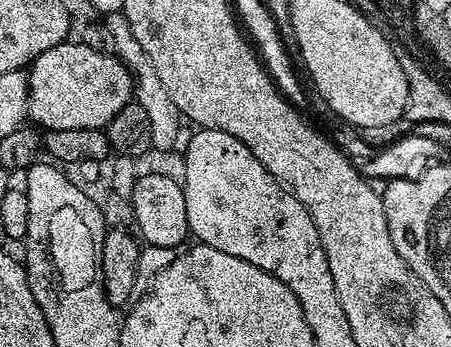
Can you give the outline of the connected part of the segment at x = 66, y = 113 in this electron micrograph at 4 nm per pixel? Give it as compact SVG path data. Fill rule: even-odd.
M65 40L59 42L54 48L46 48L46 52L42 52L27 67L28 76L28 118L31 119L37 127L44 130L61 130L62 128L94 128L95 130L104 130L110 124L110 120L114 120L114 116L118 116L118 112L122 112L122 108L126 108L128 102L134 98L134 79L132 71L116 57L115 54L103 54L102 52L94 52L94 48L90 48L82 40Z

